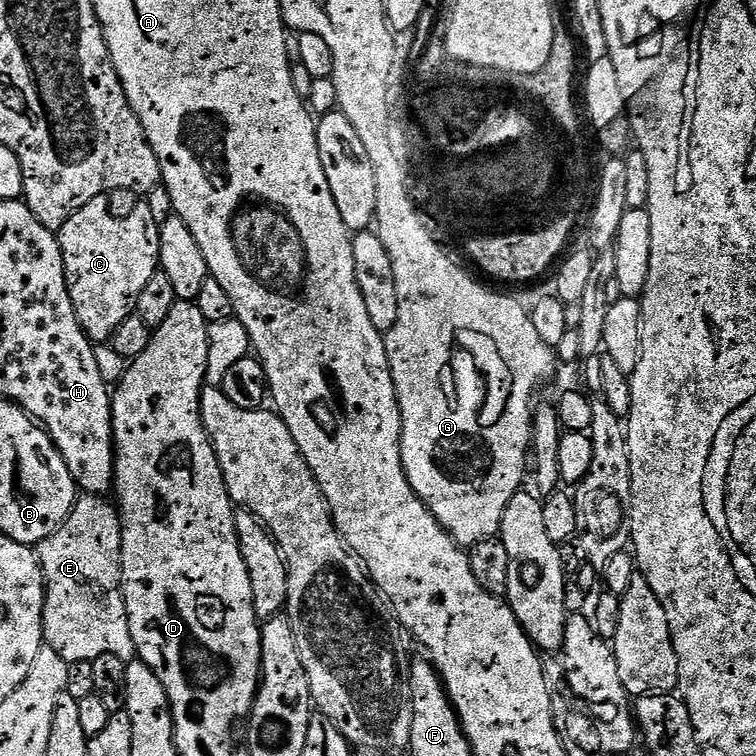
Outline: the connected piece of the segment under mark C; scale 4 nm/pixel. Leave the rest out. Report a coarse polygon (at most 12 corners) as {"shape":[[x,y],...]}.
{"shape":[[108,196],[58,233],[70,302],[93,342],[135,313],[161,221]]}

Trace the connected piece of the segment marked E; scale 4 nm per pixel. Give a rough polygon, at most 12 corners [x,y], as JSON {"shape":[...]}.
{"shape":[[84,494],[38,546],[44,643],[136,656],[120,514]]}

